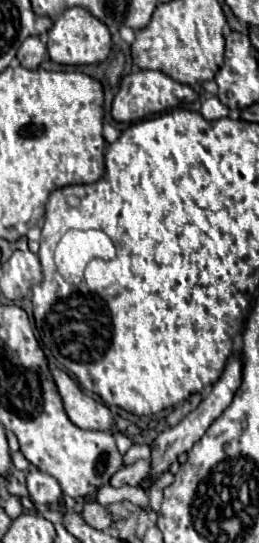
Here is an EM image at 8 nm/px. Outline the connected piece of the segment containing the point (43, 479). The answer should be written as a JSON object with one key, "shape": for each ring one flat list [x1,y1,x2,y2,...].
{"shape":[[28,468,26,486,34,504,56,504,62,496,58,480,38,468]]}

